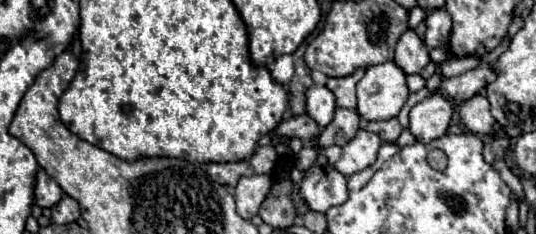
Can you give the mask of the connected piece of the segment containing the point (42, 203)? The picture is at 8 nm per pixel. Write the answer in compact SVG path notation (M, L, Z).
M37 171L37 185L35 185L35 203L39 207L53 207L61 201L63 191L59 189L59 185L43 171Z

